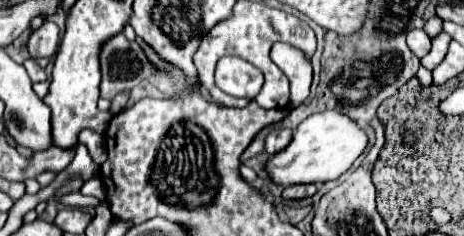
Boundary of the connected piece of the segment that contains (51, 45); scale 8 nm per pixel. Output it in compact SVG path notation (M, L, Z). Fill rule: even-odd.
M44 21L28 39L30 57L52 57L60 43L60 29L52 21Z

